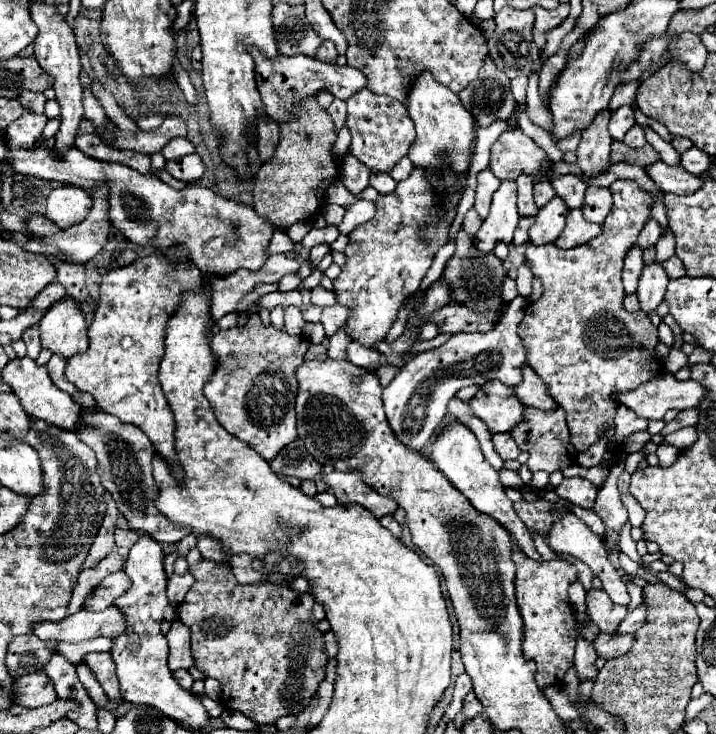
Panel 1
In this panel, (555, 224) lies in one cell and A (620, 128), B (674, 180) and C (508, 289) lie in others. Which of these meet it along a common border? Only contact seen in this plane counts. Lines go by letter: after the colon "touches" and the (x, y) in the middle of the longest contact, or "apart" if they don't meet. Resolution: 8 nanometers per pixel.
A: apart
B: apart
C: apart

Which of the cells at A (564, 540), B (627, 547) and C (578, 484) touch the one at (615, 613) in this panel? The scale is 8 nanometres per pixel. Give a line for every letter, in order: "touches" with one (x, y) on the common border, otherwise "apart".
A: touches (612, 600)
B: apart
C: apart

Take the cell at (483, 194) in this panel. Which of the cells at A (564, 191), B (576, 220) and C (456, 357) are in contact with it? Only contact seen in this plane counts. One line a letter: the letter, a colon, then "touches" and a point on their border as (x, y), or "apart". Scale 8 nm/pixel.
A: apart
B: apart
C: apart

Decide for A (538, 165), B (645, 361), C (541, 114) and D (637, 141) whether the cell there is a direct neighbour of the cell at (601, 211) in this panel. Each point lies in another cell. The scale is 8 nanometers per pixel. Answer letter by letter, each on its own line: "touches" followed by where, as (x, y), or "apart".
A: apart
B: touches (611, 205)
C: apart
D: apart

